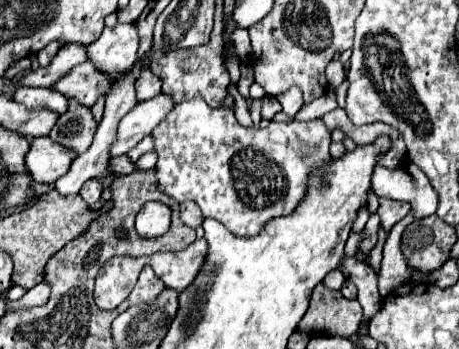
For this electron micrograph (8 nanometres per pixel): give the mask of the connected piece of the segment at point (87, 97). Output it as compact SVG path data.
M83 62L57 80L53 88L65 98L77 100L83 106L93 106L101 94L107 94L109 78L107 74L95 70L89 62Z

